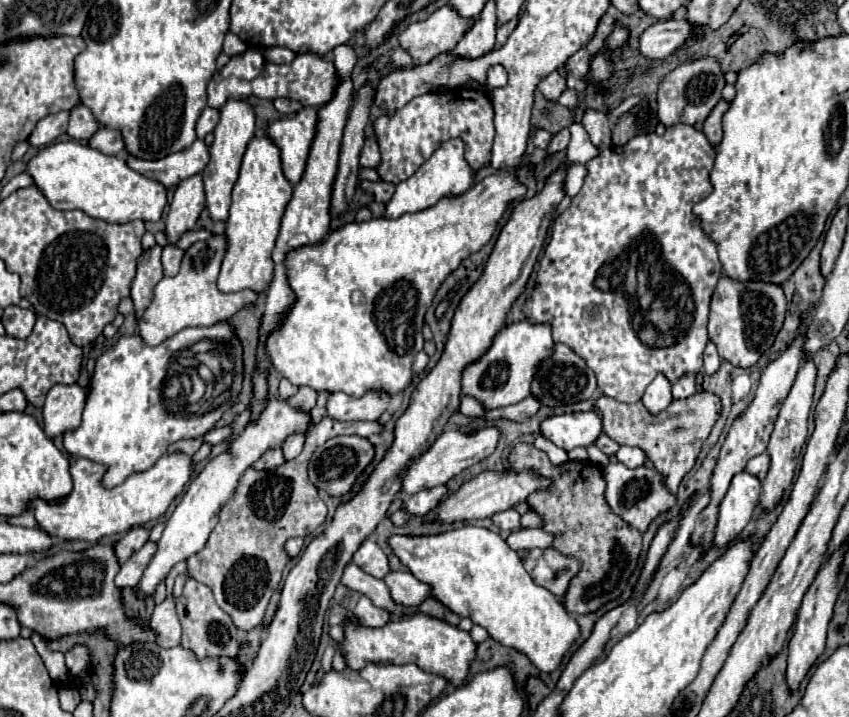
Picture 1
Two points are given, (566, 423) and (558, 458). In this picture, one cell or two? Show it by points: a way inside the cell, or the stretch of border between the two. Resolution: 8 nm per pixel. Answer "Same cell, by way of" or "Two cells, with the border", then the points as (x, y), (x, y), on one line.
Two cells, with the border (540, 433), (545, 438), (551, 440), (555, 446), (562, 448), (568, 453)

